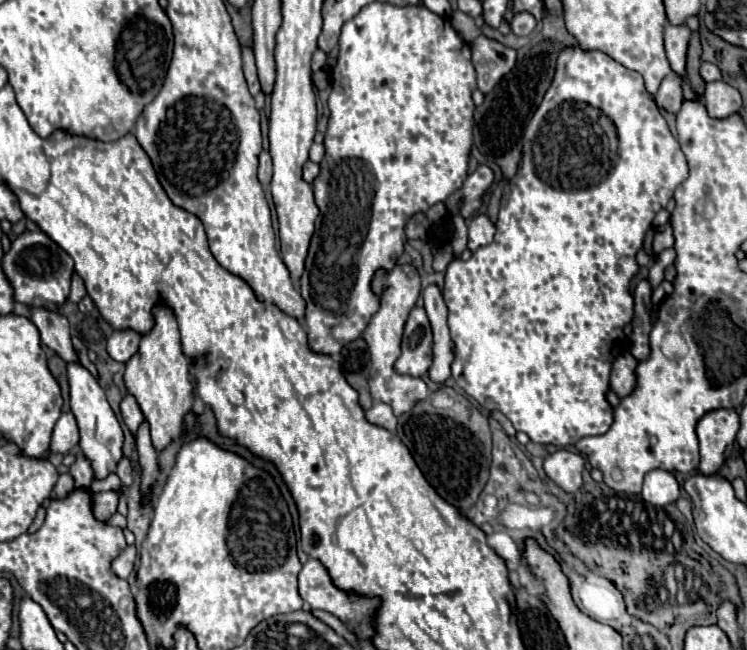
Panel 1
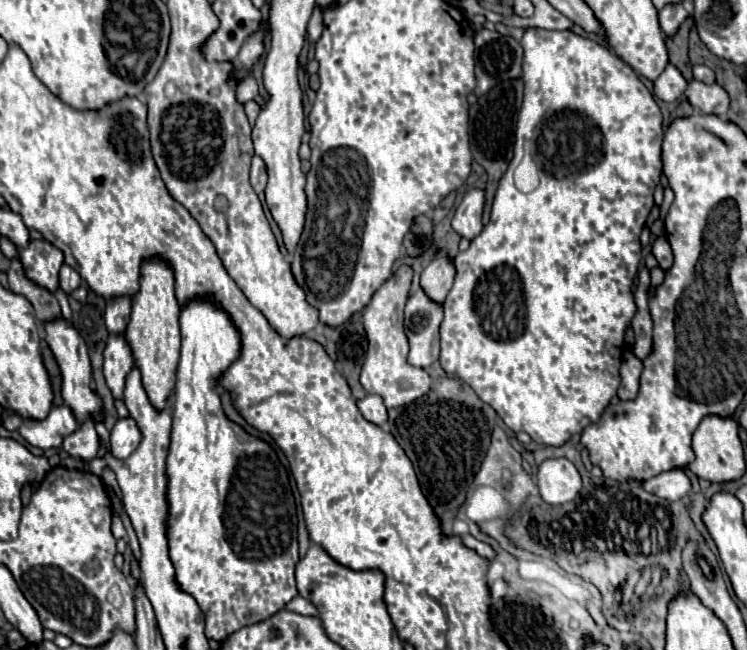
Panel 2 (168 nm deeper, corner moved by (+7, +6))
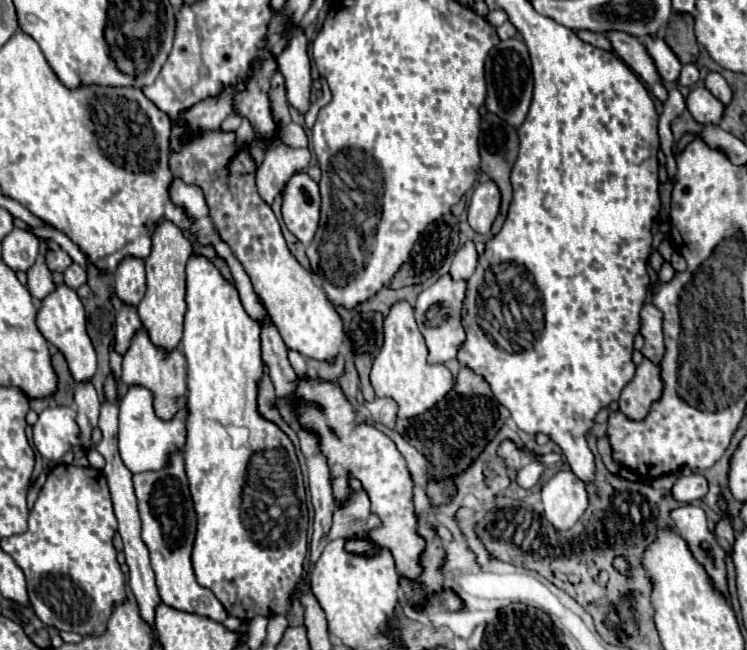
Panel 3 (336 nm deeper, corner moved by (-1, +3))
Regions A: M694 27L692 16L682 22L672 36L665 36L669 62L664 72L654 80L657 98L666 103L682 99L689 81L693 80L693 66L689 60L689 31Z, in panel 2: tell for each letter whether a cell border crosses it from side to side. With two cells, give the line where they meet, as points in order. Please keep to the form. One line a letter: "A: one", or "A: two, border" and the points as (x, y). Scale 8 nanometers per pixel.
A: two, border (669, 62), (676, 67), (688, 82)

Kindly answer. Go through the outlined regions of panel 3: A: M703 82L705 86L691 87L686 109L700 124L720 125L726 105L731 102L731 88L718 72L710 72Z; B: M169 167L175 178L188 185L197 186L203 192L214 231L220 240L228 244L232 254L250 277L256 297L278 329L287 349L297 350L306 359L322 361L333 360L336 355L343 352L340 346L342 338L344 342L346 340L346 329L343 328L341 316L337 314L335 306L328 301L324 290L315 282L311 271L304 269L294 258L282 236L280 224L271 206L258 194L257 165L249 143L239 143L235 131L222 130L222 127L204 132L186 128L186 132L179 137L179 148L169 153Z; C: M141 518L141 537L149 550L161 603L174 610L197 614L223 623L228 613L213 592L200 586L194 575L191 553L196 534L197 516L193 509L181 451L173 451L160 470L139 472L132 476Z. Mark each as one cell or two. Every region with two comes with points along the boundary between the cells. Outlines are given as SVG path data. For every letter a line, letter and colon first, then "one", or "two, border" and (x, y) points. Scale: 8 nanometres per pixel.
A: two, border (704, 86), (715, 95), (725, 105)
B: one
C: one

